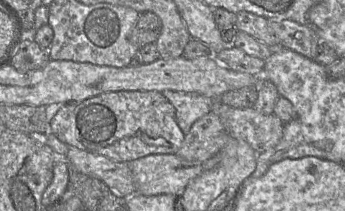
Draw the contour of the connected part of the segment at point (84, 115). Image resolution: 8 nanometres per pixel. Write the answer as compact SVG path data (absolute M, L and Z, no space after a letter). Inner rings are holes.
M156 91L107 92L81 102L68 102L51 118L49 132L69 146L118 162L130 162L154 154L176 154L185 138L177 124L175 108Z

